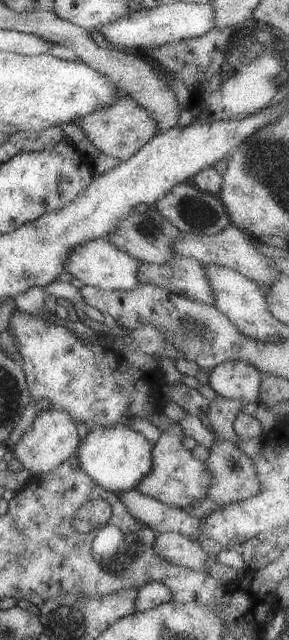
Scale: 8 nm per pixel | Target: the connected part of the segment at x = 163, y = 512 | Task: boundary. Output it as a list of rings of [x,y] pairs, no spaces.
[[[136,488],[118,494],[135,520],[147,525],[155,534],[178,532],[191,538],[199,536],[201,520],[157,499],[140,493]]]

